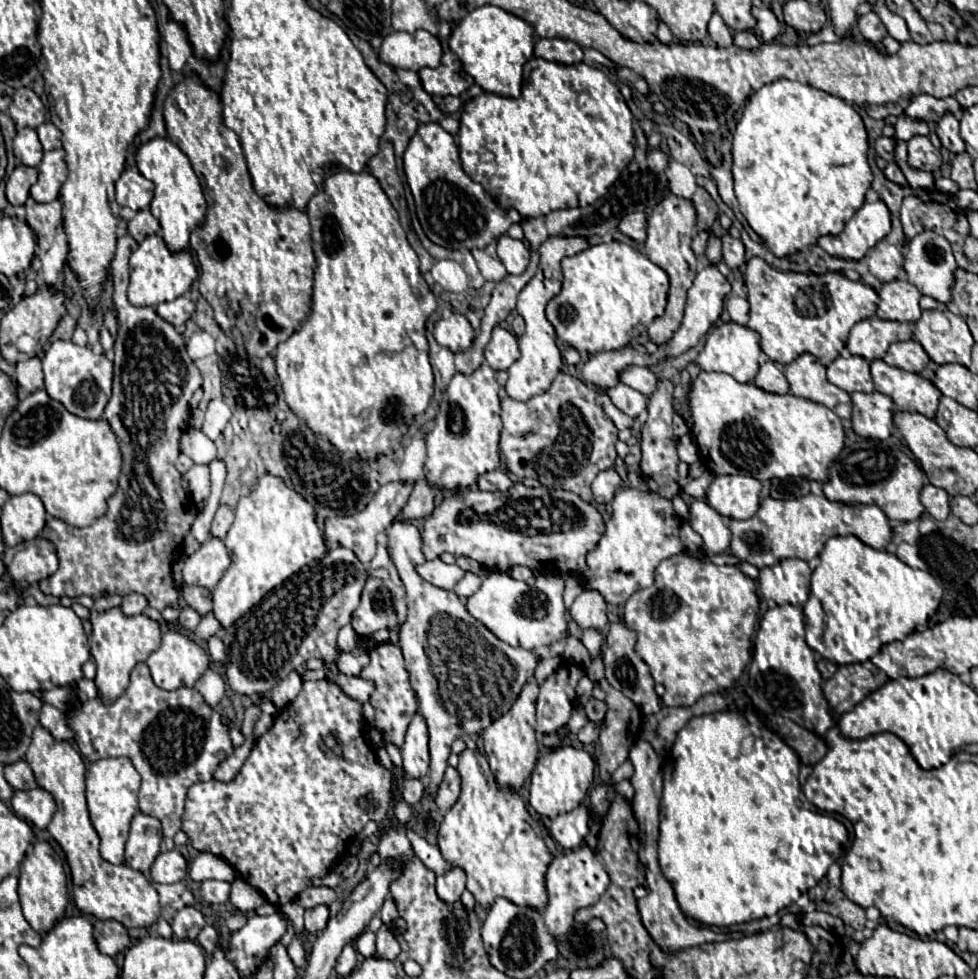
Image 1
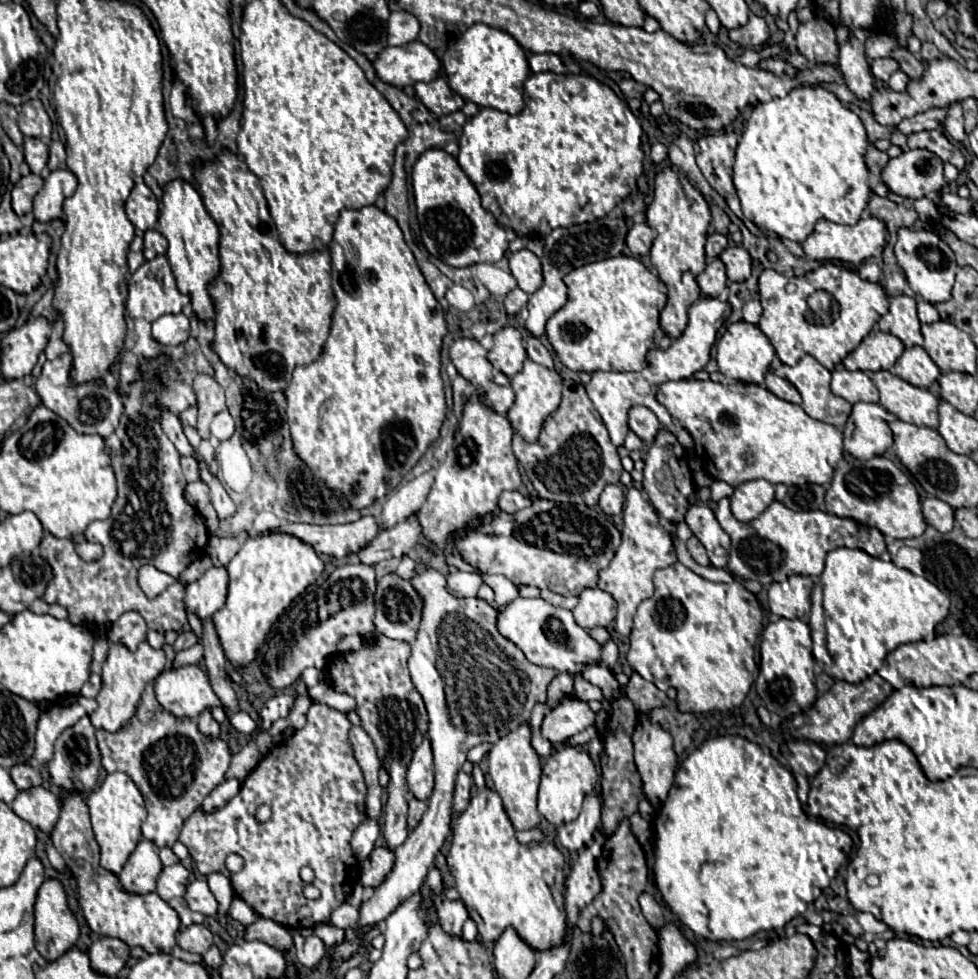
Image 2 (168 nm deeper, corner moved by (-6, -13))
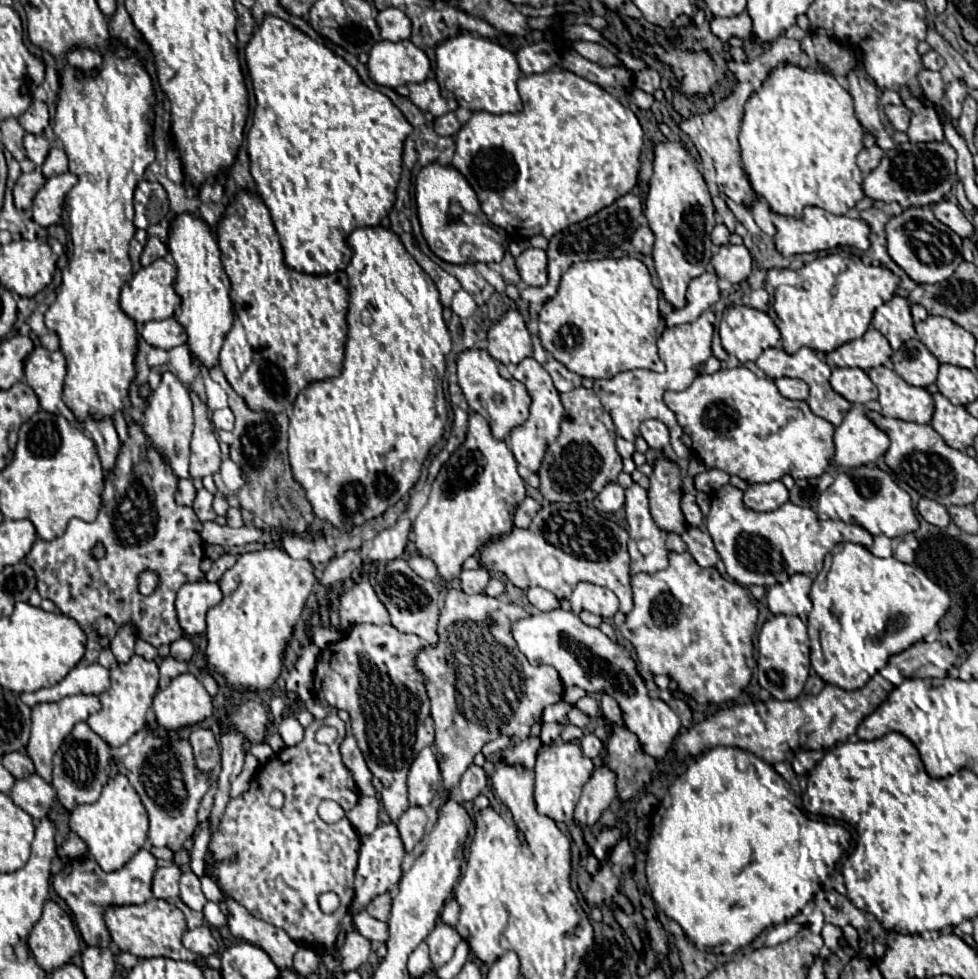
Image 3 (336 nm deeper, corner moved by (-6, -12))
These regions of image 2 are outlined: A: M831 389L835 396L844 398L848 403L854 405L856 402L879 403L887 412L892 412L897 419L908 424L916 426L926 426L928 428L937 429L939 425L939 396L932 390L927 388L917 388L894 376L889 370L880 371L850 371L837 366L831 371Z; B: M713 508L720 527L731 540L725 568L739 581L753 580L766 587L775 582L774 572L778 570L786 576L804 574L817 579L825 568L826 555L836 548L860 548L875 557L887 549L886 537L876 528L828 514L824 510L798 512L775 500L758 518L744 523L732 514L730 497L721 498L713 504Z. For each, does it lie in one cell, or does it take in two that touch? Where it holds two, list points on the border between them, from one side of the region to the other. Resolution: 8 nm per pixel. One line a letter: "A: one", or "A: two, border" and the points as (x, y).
A: two, border (866, 372), (878, 392), (879, 402)
B: one

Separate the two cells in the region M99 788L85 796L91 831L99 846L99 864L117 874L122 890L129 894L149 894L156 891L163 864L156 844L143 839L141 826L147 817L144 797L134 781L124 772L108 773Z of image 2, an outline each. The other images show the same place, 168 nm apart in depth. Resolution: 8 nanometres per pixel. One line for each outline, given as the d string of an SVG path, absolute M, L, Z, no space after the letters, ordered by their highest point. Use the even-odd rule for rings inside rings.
M124 772L108 773L99 788L85 796L91 831L99 846L99 864L113 874L120 874L136 845L143 839L141 826L147 817L144 797L134 781Z
M142 839L117 875L122 890L129 894L149 894L156 891L163 864L156 844Z

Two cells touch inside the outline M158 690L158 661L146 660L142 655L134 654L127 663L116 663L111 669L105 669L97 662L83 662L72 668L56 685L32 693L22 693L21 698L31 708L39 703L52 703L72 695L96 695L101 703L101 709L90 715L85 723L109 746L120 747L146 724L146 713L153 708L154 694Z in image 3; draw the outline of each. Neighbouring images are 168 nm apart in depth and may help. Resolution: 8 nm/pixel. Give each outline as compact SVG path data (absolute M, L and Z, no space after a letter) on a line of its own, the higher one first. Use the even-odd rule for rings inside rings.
M134 654L127 663L116 663L109 669L110 685L99 693L101 709L90 715L85 723L109 746L120 747L146 724L146 713L153 708L154 694L159 690L159 664Z
M83 662L72 668L62 681L33 691L22 693L21 698L30 708L39 703L52 703L72 695L99 695L110 685L109 669L97 662Z

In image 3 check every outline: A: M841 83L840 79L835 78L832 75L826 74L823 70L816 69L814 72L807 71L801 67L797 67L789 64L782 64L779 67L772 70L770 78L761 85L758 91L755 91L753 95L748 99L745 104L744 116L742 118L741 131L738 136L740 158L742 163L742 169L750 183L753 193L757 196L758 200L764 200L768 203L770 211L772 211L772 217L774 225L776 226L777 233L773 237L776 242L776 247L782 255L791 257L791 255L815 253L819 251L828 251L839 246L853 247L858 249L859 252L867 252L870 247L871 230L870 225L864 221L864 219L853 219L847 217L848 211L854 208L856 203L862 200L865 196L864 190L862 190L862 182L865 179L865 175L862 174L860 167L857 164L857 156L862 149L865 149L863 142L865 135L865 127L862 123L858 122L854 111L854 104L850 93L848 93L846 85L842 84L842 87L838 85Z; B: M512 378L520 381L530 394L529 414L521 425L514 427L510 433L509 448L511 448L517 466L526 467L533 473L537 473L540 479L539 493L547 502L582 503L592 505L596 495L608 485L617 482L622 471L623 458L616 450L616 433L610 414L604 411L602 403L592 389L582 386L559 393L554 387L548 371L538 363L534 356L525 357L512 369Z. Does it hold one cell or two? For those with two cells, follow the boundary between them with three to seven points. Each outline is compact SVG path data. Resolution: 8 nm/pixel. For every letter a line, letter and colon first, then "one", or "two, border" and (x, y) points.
A: two, border (772, 213), (799, 219), (803, 209), (810, 205), (821, 207), (833, 214), (845, 215)
B: two, border (559, 393), (563, 406), (563, 414), (559, 422), (559, 433), (546, 448), (537, 472)

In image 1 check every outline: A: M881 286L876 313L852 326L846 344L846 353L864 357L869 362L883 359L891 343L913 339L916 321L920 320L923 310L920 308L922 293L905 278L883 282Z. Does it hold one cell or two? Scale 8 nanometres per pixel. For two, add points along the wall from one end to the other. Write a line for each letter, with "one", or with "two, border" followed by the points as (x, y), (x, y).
A: two, border (875, 314), (880, 318), (914, 324)

